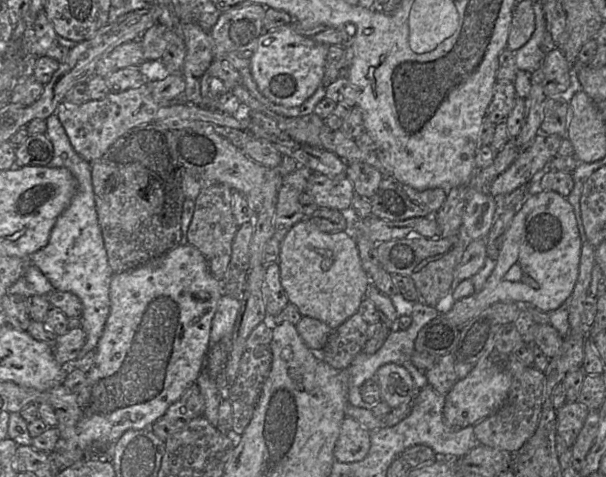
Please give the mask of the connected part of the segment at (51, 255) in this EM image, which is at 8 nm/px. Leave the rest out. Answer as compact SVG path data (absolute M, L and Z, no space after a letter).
M53 113L46 118L47 129L45 134L53 145L53 157L47 166L63 167L68 169L76 180L76 191L71 199L69 206L57 218L53 226L47 245L30 255L31 263L49 280L54 289L62 292L71 292L75 294L83 305L81 314L81 328L86 334L86 342L75 360L66 362L62 365L64 372L68 373L78 367L78 361L91 350L95 350L97 343L103 332L106 320L110 313L109 286L114 275L109 263L104 246L102 231L98 223L96 212L94 191L91 178L91 164L84 160L72 147L66 131L61 124L58 116Z

